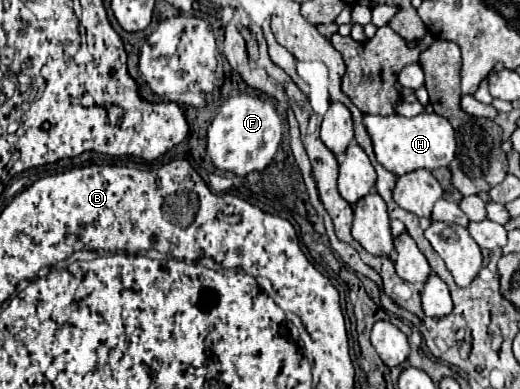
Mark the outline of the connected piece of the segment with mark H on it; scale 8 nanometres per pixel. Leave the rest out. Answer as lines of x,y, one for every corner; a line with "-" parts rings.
422,113
412,119
402,115
366,115
364,125
372,137
378,163
394,175
406,175
418,169
432,171
438,167
448,167
456,155
454,129
444,117
436,113

